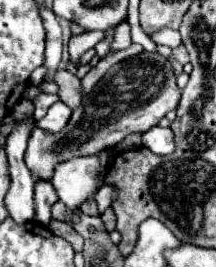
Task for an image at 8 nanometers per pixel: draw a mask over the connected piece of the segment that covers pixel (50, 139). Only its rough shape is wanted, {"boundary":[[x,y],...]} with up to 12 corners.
{"boundary":[[143,51],[113,65],[61,133],[35,127],[35,179],[149,131],[177,109],[171,61]]}

